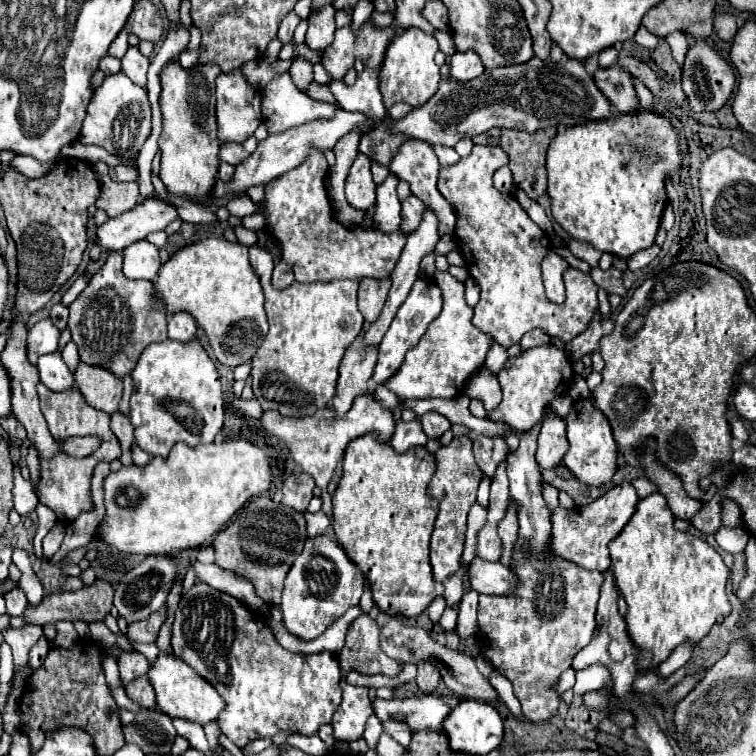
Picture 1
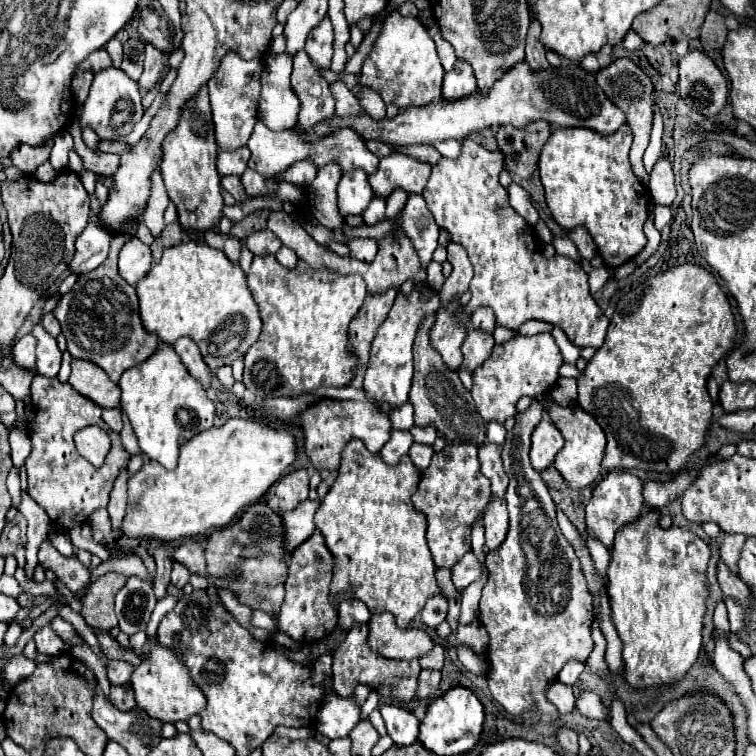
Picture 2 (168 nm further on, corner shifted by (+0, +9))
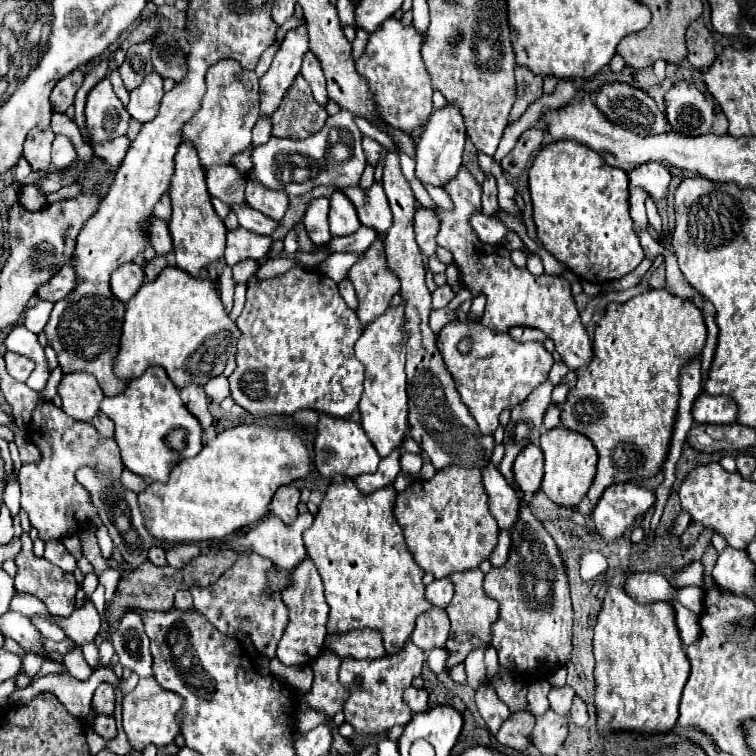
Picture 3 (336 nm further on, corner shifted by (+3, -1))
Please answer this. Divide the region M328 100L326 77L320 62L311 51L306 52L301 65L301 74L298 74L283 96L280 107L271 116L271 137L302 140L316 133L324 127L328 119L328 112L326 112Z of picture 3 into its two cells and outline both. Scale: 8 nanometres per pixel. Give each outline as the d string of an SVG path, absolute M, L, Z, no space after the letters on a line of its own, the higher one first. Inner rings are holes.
M311 51L306 52L301 65L302 77L310 85L314 100L318 105L326 107L328 104L326 77L322 71L319 60Z
M298 74L288 88L280 107L271 116L271 137L302 140L324 127L328 119L326 107L314 100L310 85Z

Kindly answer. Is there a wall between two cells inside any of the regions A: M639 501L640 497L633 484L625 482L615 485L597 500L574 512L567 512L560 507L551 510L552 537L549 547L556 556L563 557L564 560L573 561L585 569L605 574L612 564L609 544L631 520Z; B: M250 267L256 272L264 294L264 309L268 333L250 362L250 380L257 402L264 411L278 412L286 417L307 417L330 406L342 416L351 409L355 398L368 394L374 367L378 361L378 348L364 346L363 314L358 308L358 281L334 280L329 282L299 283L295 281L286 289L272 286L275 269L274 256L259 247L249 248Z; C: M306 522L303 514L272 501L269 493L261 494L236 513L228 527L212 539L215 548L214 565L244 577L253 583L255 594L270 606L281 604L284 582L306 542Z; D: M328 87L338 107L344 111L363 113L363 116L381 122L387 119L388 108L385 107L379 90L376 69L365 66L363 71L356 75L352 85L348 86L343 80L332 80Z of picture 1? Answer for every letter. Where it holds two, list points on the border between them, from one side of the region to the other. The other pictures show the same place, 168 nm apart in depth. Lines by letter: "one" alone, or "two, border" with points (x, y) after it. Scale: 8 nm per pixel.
A: one
B: two, border (363, 328), (346, 347), (340, 360), (335, 392), (330, 405)
C: one
D: one

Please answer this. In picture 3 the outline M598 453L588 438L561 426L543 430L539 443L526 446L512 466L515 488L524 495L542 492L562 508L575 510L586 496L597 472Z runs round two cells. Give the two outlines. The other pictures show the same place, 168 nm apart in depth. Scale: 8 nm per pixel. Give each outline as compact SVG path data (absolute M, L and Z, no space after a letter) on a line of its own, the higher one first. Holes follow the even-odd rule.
M561 426L543 430L537 443L544 453L543 478L541 489L554 504L568 511L575 510L586 496L597 472L598 453L588 438L572 433Z
M535 444L526 446L512 466L515 488L524 495L535 494L541 490L543 478L544 453Z

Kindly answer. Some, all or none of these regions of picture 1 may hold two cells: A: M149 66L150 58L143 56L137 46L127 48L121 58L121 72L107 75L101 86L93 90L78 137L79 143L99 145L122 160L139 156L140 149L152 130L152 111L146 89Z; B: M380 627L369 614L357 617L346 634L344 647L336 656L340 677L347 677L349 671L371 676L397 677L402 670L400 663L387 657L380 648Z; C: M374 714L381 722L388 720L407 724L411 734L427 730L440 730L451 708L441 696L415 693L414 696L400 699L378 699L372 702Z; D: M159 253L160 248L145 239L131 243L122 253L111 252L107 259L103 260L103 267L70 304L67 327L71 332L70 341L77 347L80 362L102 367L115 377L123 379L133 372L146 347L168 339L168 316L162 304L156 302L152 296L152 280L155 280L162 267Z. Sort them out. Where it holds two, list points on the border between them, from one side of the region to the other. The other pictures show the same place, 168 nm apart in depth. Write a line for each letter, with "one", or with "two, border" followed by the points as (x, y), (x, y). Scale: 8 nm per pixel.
A: two, border (121, 72), (133, 82), (145, 88)
B: one
C: one
D: two, border (121, 253), (121, 271), (124, 275), (132, 279), (147, 279), (151, 281)

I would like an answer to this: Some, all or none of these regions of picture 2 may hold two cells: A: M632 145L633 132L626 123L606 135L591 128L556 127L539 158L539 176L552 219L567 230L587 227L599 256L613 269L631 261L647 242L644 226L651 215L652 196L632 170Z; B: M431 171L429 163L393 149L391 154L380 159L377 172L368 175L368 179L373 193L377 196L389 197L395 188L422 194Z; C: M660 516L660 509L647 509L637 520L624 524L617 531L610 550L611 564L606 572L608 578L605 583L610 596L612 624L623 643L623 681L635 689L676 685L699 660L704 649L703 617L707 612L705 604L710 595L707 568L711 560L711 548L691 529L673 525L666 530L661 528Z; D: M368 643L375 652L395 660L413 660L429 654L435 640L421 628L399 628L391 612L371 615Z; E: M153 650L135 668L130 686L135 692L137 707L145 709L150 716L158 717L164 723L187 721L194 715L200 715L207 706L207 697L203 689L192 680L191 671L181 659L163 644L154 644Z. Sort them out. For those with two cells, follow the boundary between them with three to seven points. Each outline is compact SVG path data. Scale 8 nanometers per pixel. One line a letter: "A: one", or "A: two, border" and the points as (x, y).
A: one
B: one
C: one
D: one
E: one

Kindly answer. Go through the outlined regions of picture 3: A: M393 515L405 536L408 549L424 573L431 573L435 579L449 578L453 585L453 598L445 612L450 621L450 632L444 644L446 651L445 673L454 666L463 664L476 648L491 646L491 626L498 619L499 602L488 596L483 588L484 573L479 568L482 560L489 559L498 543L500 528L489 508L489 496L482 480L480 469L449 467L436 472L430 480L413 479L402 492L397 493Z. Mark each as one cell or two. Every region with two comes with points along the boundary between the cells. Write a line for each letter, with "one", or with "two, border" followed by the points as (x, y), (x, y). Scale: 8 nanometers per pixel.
A: two, border (478, 568), (454, 571), (446, 577)

